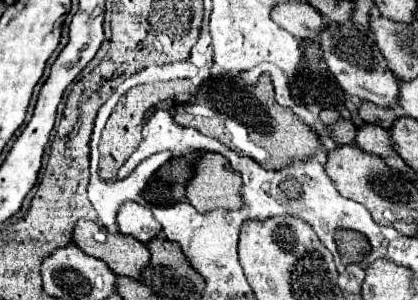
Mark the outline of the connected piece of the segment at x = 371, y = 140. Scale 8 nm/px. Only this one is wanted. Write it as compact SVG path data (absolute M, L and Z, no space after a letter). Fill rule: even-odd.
M364 122L356 130L356 146L376 156L382 156L382 150L392 150L392 144L388 138L390 138L388 130L384 130L378 124Z

